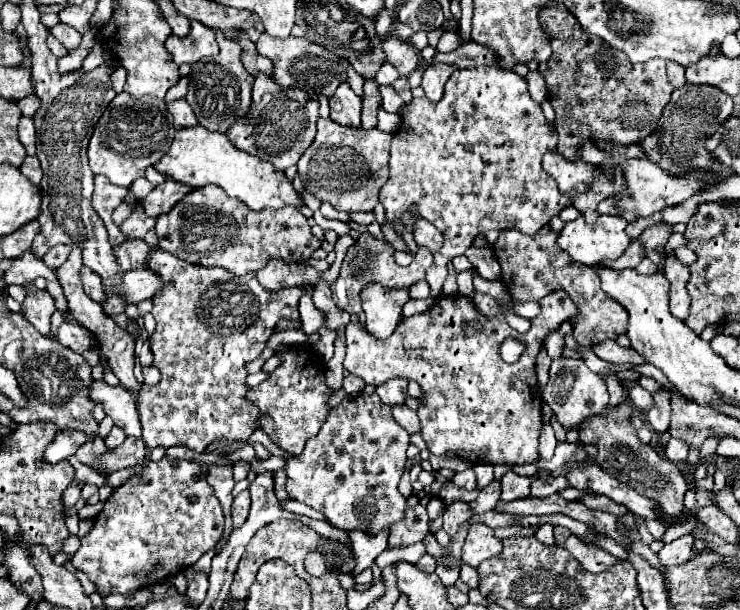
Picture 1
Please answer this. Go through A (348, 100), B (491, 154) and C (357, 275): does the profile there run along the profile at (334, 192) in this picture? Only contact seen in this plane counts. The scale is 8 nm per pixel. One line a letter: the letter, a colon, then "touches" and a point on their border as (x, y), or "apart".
A: touches (343, 124)
B: touches (388, 167)
C: apart

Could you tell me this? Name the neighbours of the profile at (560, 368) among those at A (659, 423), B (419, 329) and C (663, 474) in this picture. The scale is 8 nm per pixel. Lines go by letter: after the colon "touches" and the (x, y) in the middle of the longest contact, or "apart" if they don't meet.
A: apart
B: touches (542, 397)
C: touches (592, 416)

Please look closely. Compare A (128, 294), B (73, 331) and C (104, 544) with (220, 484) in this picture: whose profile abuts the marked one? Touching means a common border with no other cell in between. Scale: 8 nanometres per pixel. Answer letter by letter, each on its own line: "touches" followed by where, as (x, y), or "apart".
A: apart
B: apart
C: touches (216, 498)

